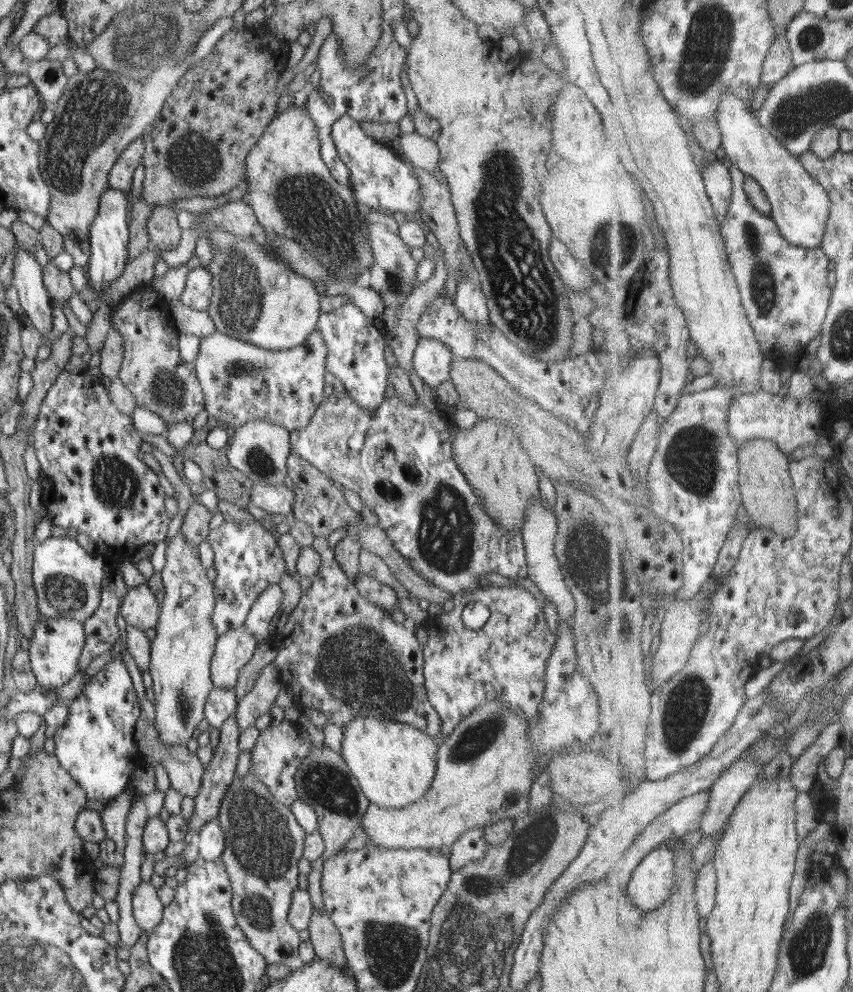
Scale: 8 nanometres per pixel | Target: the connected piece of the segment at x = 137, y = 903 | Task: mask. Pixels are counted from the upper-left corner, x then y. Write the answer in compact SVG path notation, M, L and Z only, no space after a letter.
M140 882L133 894L133 917L141 930L152 933L163 919L164 905L151 882Z

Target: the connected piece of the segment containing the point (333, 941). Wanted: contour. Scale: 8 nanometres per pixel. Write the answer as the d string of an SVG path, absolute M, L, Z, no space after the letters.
M313 908L308 930L316 958L323 958L333 966L346 967L350 971L343 952L341 935L326 912L322 913Z

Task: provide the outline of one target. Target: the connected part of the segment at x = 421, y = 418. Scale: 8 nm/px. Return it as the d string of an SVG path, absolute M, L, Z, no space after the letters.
M348 392L334 393L328 399L322 400L319 408L312 415L310 424L306 428L290 431L291 452L300 458L311 463L316 469L328 476L340 487L347 487L360 496L364 506L367 506L378 516L378 526L389 536L389 540L394 543L395 549L410 561L410 564L418 571L429 584L434 584L440 589L451 592L454 595L468 595L472 590L490 585L486 580L486 576L490 572L498 572L502 576L511 578L527 577L527 560L525 558L525 546L523 534L518 530L507 530L501 532L493 523L491 516L483 511L481 498L475 493L475 490L468 484L464 473L458 469L452 452L452 435L449 427L451 417L442 419L440 415L432 413L429 409L416 399L414 405L410 405L400 398L397 394L385 398L384 402L376 409L364 409L354 402L354 399L348 395Z

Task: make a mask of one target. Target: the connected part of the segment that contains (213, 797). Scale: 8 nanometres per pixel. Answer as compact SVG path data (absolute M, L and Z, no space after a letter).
M235 713L230 715L222 725L220 725L220 729L221 733L217 749L213 752L210 764L203 772L198 796L194 798L194 814L190 816L190 823L188 824L190 831L195 831L197 833L204 827L204 825L206 825L206 823L208 823L208 820L216 819L218 817L218 814L220 814L220 804L222 804L225 790L229 788L235 776L236 762L240 752L238 748L238 738L240 738L241 734L241 730L235 719Z

